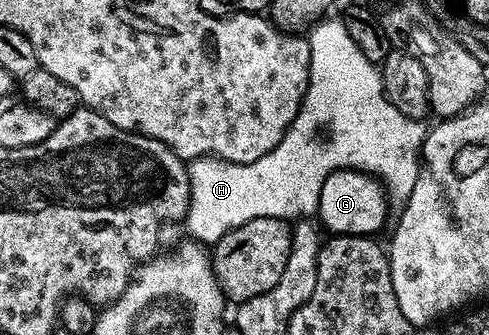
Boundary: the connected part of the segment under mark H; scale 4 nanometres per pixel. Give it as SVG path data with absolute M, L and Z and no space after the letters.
M324 19L313 25L307 34L308 46L310 47L310 56L308 56L308 92L305 93L304 101L300 104L298 115L293 119L292 125L288 128L287 133L284 134L284 138L278 143L278 147L274 151L262 155L262 159L258 159L254 163L230 163L229 161L222 160L220 157L211 156L198 157L188 165L190 203L188 204L186 226L188 225L187 236L191 240L205 247L212 247L215 246L217 241L222 239L222 235L226 235L230 231L242 227L242 223L250 223L250 219L262 219L263 217L278 217L281 219L311 218L320 207L322 183L326 183L328 176L339 169L357 169L360 173L372 174L373 177L383 182L385 186L396 185L396 199L407 199L411 194L411 189L418 180L422 162L421 149L424 146L424 138L426 136L425 122L415 117L406 116L394 103L390 103L390 99L384 93L384 84L380 78L380 69L377 62L366 59L366 55L362 55L358 43L354 43L354 39L348 34L348 26L343 20L328 20Z

